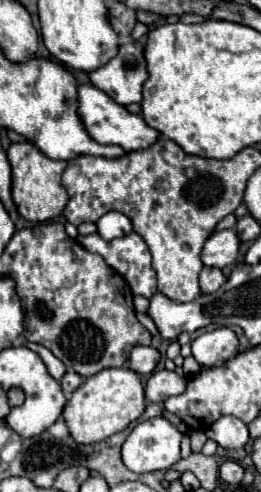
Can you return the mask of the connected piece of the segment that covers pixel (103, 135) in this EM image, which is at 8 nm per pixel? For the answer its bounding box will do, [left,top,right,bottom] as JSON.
[77,85,159,151]

